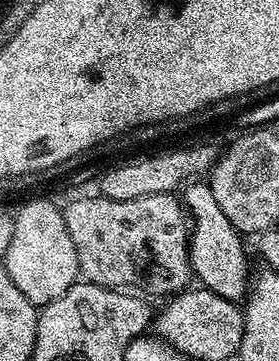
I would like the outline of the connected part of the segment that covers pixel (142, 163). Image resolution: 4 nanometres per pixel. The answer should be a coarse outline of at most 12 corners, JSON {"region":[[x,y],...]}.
{"region":[[211,146],[133,157],[100,174],[101,196],[176,194],[208,174]]}

